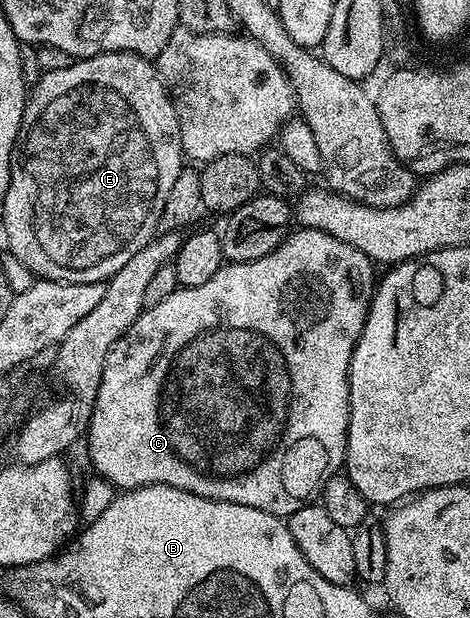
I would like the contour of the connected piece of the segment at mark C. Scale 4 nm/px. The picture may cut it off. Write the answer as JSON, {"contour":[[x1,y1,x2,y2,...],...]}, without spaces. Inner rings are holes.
{"contour":[[302,226,297,230,299,232,291,231,278,248,259,260,242,264,226,262,216,274,212,274,212,278,208,278,208,282,204,282,204,286,177,287,155,308,142,311,136,322,132,322,130,329,118,339,116,346,108,350,84,436,84,444,86,440,90,447,90,464,102,480,109,481,118,490,167,484,188,490,205,500,252,506,273,512,279,518,289,518,300,502,317,497,324,483,343,467,346,431,350,425,350,363,370,312,370,300,376,287,375,265,359,248,328,235,320,228]]}

